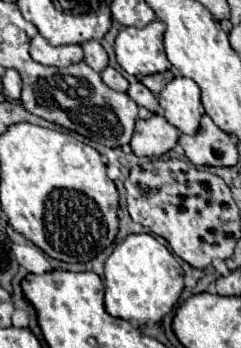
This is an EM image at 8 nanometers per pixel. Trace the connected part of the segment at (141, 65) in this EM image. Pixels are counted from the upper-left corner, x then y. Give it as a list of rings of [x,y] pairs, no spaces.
[[[159,19],[141,29],[123,27],[115,39],[115,55],[119,65],[135,77],[171,69],[163,49],[163,33],[165,23]]]

